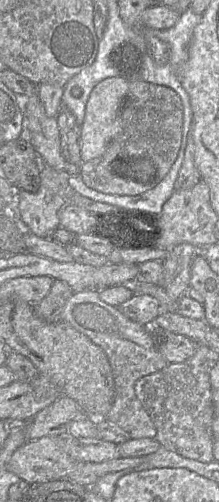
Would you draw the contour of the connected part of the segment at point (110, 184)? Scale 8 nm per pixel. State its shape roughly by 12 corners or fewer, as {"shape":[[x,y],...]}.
{"shape":[[143,49],[110,54],[128,83],[121,128],[83,162],[86,186],[136,196],[169,172],[183,107],[142,80]]}

